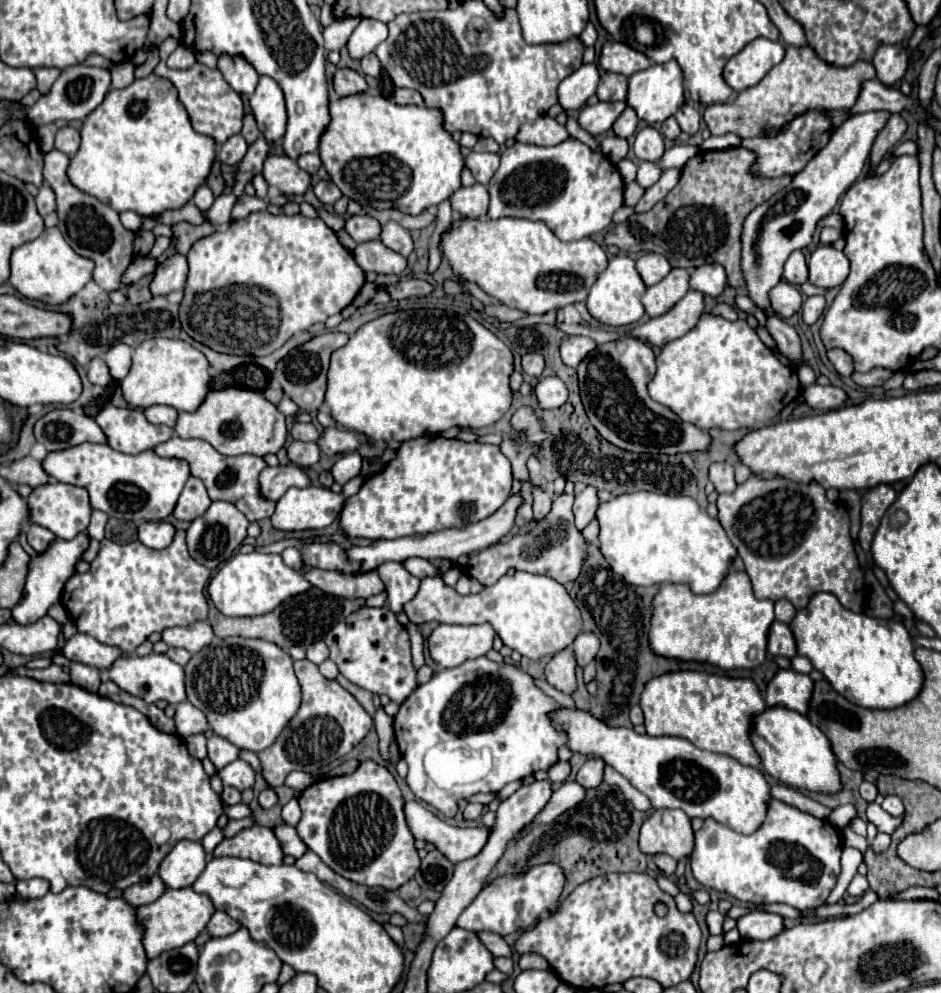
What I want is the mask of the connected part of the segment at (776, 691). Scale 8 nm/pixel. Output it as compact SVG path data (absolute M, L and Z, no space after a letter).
M778 670L776 676L768 682L766 704L768 706L786 706L800 714L808 712L808 700L812 696L812 678L794 670Z

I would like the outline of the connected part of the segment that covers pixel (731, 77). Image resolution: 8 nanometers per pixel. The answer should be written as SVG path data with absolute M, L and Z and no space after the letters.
M756 38L726 62L724 80L734 92L742 92L756 86L782 58L784 46L780 42Z

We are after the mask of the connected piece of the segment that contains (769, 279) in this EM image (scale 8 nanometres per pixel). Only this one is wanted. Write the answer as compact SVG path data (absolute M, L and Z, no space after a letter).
M866 112L866 114L854 114L846 122L842 122L828 146L824 146L810 162L808 166L792 178L792 182L776 192L770 200L756 206L744 222L742 228L742 274L746 282L748 298L766 314L766 330L776 340L780 352L794 362L802 360L802 348L800 338L792 326L788 326L784 320L776 318L776 312L772 310L768 292L780 282L782 278L782 266L786 258L800 248L806 248L812 242L812 234L816 228L816 222L832 212L838 198L856 182L860 176L866 158L870 154L872 142L880 128L886 124L890 112Z

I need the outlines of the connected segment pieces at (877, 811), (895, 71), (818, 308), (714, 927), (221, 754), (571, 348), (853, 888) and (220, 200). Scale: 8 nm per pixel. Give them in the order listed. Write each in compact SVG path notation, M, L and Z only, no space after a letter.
M870 802L866 808L866 818L880 830L880 832L894 832L894 828L902 822L902 818L894 818L884 812L876 802Z
M880 46L874 60L872 60L874 68L876 68L876 78L886 84L886 86L894 86L894 82L902 80L902 76L906 74L908 68L908 54L904 46Z
M810 296L810 298L804 302L804 306L802 306L802 318L804 318L804 322L812 326L812 324L820 318L824 306L826 306L824 296Z
M708 912L706 916L710 934L722 934L722 924L724 924L724 916L720 912Z
M212 736L210 740L208 740L208 758L212 760L212 764L216 766L216 770L220 770L220 768L224 768L226 764L230 764L230 762L234 762L234 760L238 760L238 748L234 746L234 744L230 744L226 738L222 738L222 736Z
M568 336L562 346L560 346L560 356L562 356L562 362L566 366L572 366L576 368L584 356L588 352L592 352L596 348L596 342L592 338L586 338L586 336Z
M856 874L856 876L852 878L850 886L848 886L848 894L850 894L850 896L854 896L854 898L860 898L866 890L868 890L868 880L866 880L866 876Z
M220 194L214 200L214 204L206 212L202 212L204 220L210 222L210 224L214 224L214 226L228 224L230 222L230 210L232 210L234 202L236 202L236 196L234 194Z

